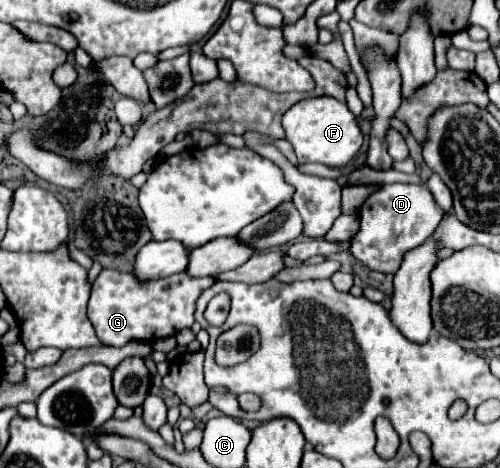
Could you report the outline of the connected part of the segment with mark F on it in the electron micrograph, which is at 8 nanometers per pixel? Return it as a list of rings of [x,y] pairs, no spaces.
[[[331,96],[307,98],[291,106],[283,116],[283,130],[301,164],[319,162],[331,168],[343,168],[357,156],[363,144],[363,132],[357,124],[357,118],[345,102],[339,102]]]

